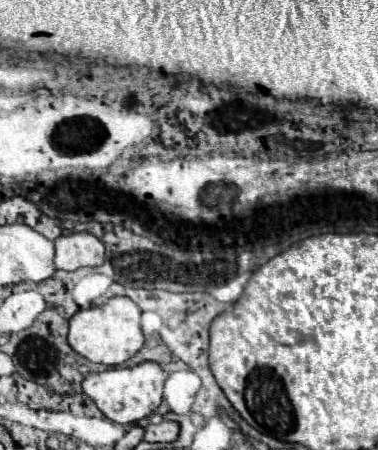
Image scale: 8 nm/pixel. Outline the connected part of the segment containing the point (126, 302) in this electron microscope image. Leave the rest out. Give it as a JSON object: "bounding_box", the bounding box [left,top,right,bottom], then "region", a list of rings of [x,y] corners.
{"bounding_box":[68,296,144,366],"region":[[[114,296],[102,306],[80,308],[68,322],[70,324],[68,344],[78,354],[82,354],[92,362],[106,366],[124,364],[144,346],[144,334],[140,330],[140,314],[142,314],[140,308],[126,296]]]}

